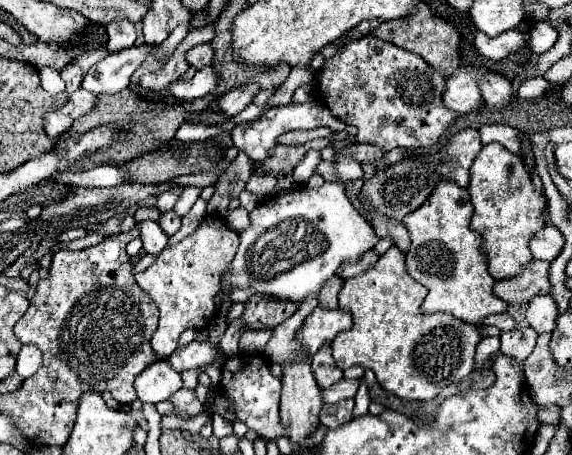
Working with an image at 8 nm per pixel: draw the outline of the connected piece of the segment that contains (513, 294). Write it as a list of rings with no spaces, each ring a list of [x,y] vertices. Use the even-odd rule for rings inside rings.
[[[532,261],[516,277],[496,281],[494,295],[508,301],[508,305],[516,305],[516,303],[522,303],[522,301],[528,303],[536,295],[550,293],[548,267],[550,267],[550,263],[546,263],[546,261]]]

